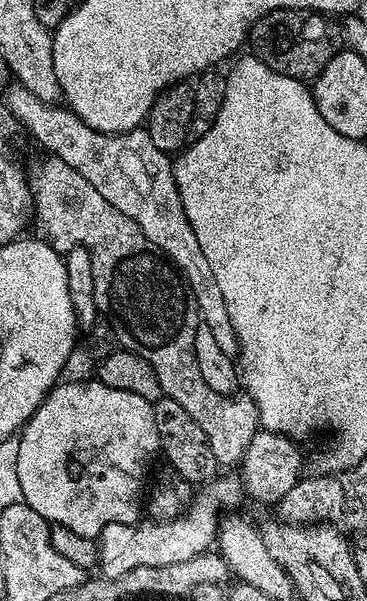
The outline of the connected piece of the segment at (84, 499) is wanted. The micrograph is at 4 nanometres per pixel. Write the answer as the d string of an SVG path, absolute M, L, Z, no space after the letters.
M99 379L92 381L68 381L57 384L55 389L49 391L43 403L34 411L34 415L23 426L18 437L18 483L22 487L23 504L28 505L38 515L42 515L52 525L61 525L78 535L84 535L93 539L99 538L101 531L110 523L130 525L141 520L142 494L144 489L144 476L148 473L148 464L152 456L160 453L160 436L158 435L158 423L154 423L153 402L142 399L142 395L130 395L130 391L118 391L114 387L106 387Z

